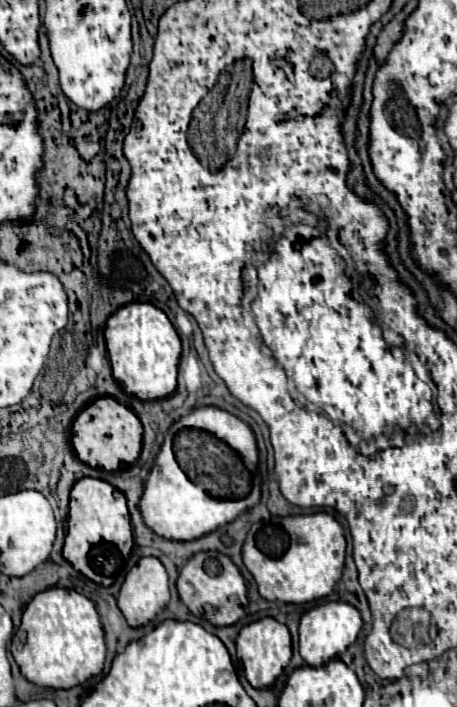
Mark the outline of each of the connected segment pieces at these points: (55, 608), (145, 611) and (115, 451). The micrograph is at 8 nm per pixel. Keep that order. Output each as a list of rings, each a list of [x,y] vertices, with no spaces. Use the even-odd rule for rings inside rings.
[[[58,586],[36,594],[22,614],[22,624],[12,638],[10,652],[20,666],[22,676],[28,682],[44,688],[74,688],[100,674],[104,666],[106,646],[104,630],[94,602],[90,602],[76,590]]]
[[[140,558],[126,574],[118,608],[132,628],[146,626],[170,600],[168,574],[158,558]]]
[[[102,396],[90,402],[74,420],[70,432],[72,448],[84,464],[102,470],[118,470],[124,464],[132,464],[142,448],[142,424],[138,416],[126,406],[118,404],[114,398]]]

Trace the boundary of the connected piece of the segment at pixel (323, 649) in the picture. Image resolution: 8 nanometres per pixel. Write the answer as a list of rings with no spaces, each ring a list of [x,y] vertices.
[[[324,602],[308,610],[300,620],[300,656],[310,666],[324,666],[346,652],[362,628],[360,612],[346,602]]]

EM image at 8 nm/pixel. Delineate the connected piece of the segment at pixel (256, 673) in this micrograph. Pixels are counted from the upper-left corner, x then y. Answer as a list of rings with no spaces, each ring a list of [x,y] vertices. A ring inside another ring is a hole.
[[[262,618],[244,626],[236,638],[236,656],[242,662],[244,676],[254,688],[268,688],[292,658],[292,638],[286,624],[274,618]]]

